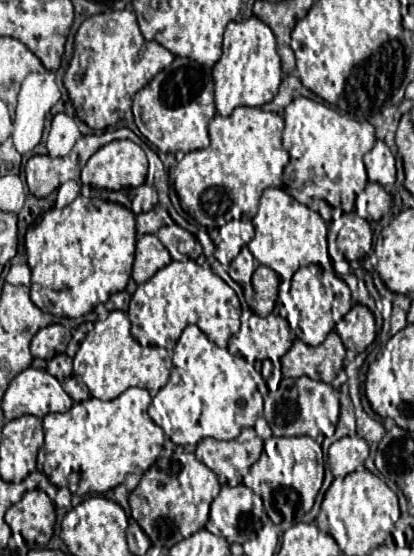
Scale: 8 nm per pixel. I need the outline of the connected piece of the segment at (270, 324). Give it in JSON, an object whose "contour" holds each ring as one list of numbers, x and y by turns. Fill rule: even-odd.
{"contour":[[253,314,247,322,241,323,241,330,232,336,228,342,228,351,231,354,239,353,250,363,262,362,261,374,267,383,269,391,275,392,279,382,283,379,281,372,281,356,286,354,291,344,296,339,295,333,291,332,289,322,277,314,258,316]]}

